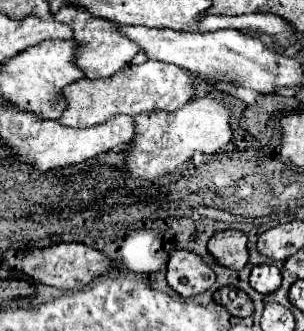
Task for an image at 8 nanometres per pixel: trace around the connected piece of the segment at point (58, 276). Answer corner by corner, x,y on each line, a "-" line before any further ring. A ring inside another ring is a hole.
60,243
60,245
50,245
46,249
34,249
22,259
24,275
28,275
38,283
52,285
58,289
82,289
96,275
108,273
108,269
110,269
110,259
104,257
100,251
86,247
82,243

